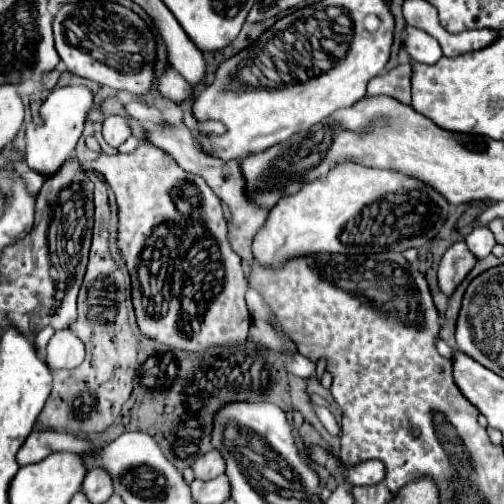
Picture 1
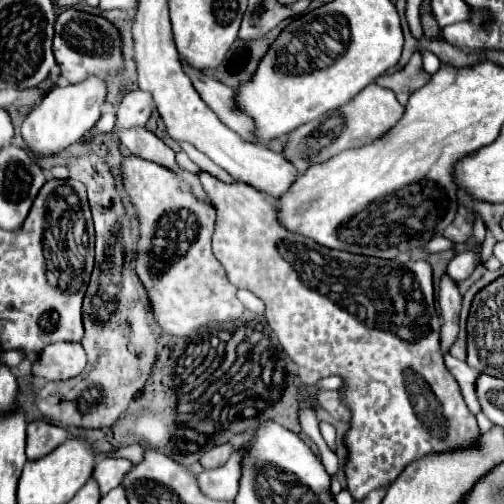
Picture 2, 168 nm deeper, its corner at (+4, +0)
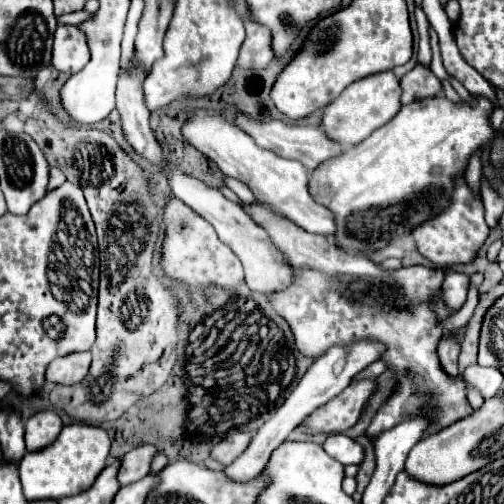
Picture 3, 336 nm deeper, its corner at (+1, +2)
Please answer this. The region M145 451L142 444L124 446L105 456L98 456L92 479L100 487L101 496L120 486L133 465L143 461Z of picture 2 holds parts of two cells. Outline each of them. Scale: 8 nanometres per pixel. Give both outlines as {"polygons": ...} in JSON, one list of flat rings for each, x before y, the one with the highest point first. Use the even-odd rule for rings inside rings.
{"polygons":[[[134,444,124,446,123,448,119,448,116,451,112,451,111,453,107,454,107,457,119,457,119,458,126,458,133,462,133,465,136,465,140,461,143,461,145,455,145,451,142,447,142,444]],[[98,456,92,479,100,487,101,496,120,486,128,472,133,470,133,462,126,458]]]}

